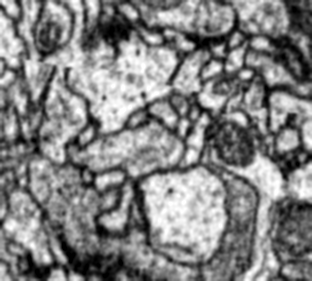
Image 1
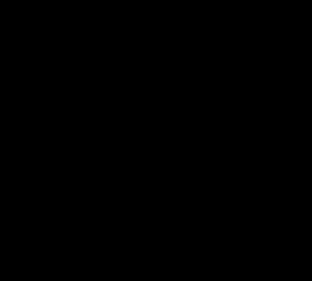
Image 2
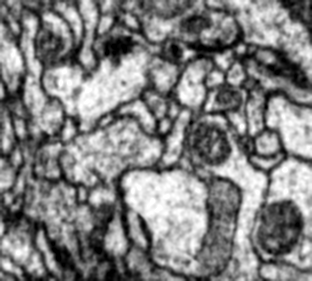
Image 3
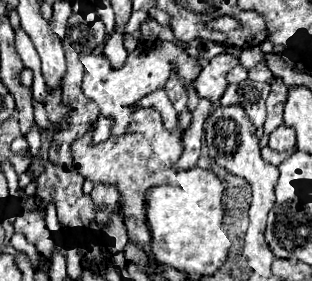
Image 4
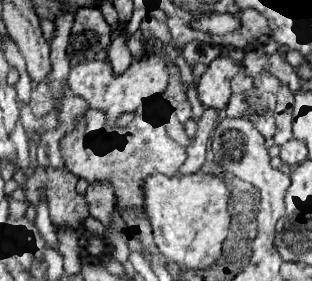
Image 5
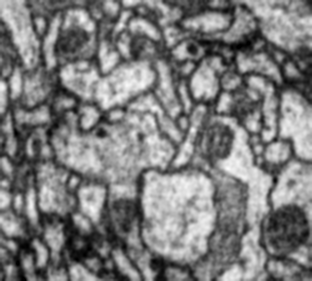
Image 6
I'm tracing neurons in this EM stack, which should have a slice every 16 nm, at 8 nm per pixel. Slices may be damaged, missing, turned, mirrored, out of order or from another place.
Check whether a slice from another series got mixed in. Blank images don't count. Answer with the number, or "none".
none

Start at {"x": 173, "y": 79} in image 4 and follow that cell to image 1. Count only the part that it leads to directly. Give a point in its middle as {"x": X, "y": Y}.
{"x": 182, "y": 106}

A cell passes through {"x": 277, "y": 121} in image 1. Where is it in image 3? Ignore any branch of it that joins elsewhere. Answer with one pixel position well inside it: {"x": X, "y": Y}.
{"x": 257, "y": 98}

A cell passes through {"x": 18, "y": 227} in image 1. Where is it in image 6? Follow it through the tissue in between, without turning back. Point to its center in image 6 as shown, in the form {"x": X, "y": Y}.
{"x": 11, "y": 226}

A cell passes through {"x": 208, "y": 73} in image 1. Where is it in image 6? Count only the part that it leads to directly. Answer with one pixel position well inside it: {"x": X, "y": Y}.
{"x": 231, "y": 81}

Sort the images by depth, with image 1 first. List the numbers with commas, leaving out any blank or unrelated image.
1, 3, 4, 5, 6

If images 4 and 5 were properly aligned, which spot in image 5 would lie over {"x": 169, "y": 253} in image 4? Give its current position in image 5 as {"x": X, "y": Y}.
{"x": 168, "y": 245}

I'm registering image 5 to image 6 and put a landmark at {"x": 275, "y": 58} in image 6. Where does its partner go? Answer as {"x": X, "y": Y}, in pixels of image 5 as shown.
{"x": 289, "y": 60}

